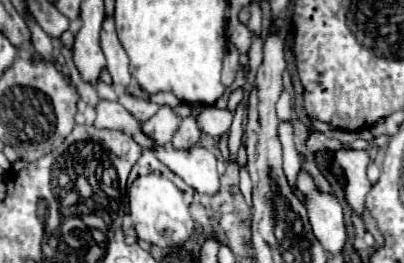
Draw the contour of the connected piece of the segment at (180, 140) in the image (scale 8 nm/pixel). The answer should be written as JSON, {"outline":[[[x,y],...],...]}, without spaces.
{"outline":[[[191,115],[191,117],[185,117],[185,119],[181,121],[179,131],[173,135],[171,145],[173,145],[175,149],[187,149],[187,147],[193,147],[193,145],[199,141],[199,137],[201,137],[201,129],[199,129],[195,117]]]}

